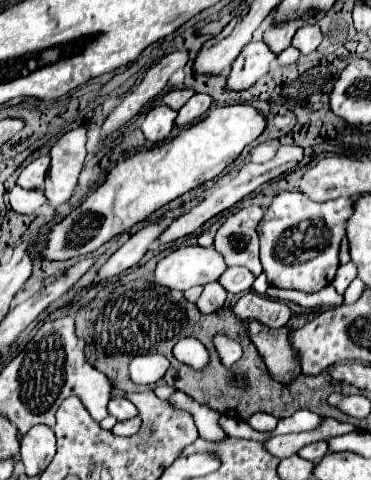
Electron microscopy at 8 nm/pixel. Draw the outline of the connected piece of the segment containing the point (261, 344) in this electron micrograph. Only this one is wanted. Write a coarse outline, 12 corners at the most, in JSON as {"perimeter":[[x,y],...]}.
{"perimeter":[[247,324],[269,376],[291,384],[299,374],[287,328]]}

